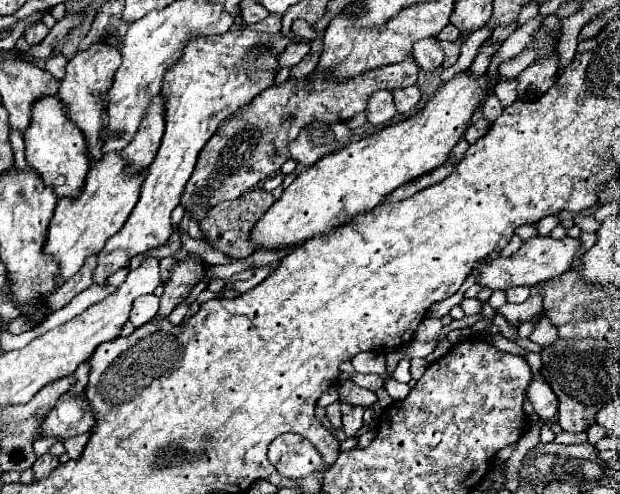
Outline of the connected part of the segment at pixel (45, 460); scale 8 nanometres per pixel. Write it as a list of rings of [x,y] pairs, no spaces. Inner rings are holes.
[[[42,454],[38,460],[36,460],[36,464],[32,466],[32,470],[34,470],[34,478],[44,478],[44,476],[48,476],[54,468],[58,466],[58,458],[56,456],[52,456],[52,454]]]

